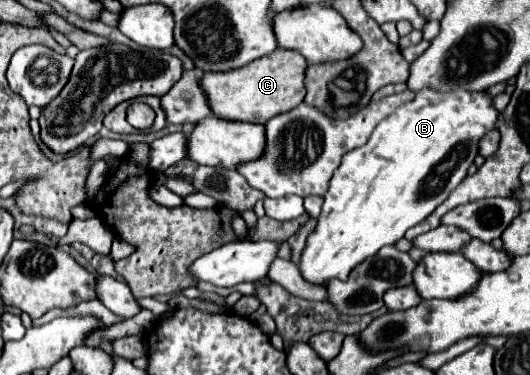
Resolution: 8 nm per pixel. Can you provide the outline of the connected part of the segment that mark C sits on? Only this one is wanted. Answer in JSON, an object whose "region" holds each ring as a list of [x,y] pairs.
{"region":[[[277,48],[275,52],[271,52],[269,56],[263,56],[259,60],[253,60],[249,64],[245,64],[243,68],[237,70],[229,70],[229,72],[207,72],[205,80],[201,80],[201,84],[205,84],[205,92],[209,92],[209,104],[213,104],[213,112],[217,112],[217,116],[229,116],[229,120],[249,120],[255,124],[265,124],[269,118],[293,110],[295,106],[299,106],[305,98],[305,70],[307,70],[309,62],[305,56],[301,56],[295,50],[285,50],[285,48]]]}

